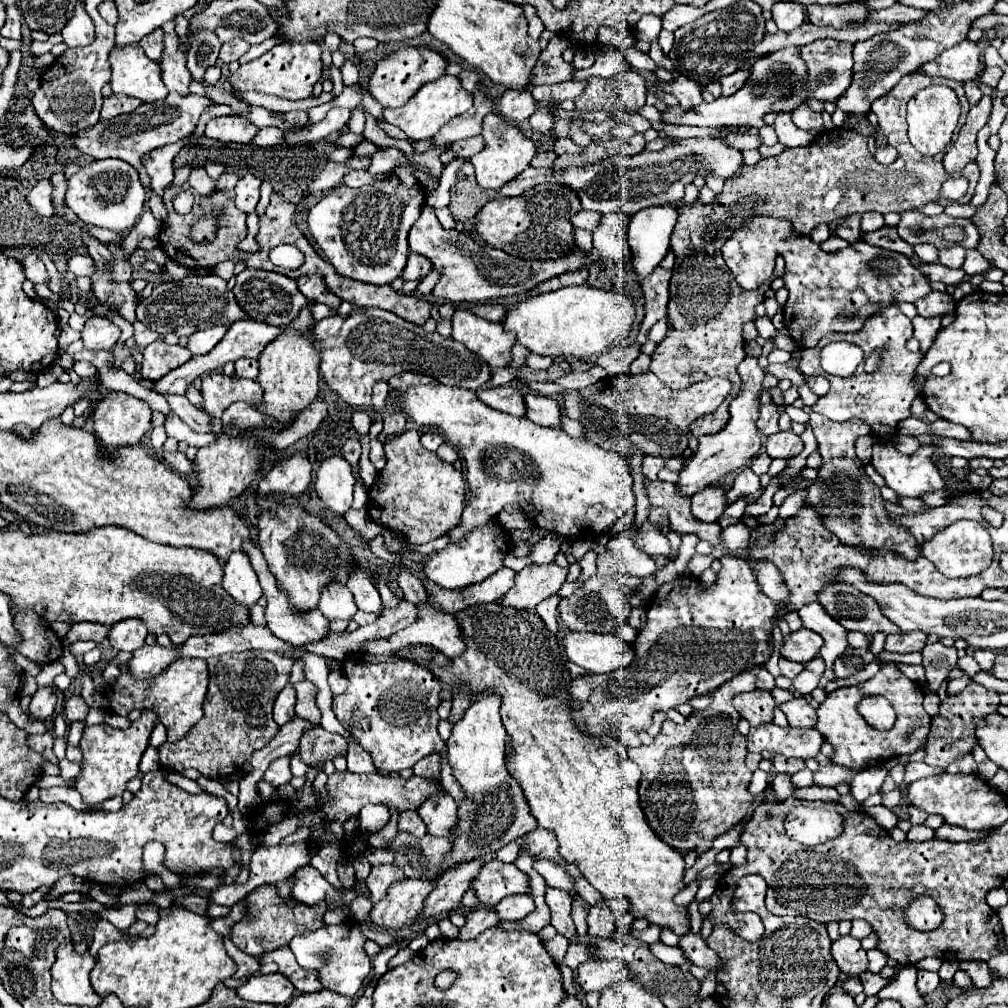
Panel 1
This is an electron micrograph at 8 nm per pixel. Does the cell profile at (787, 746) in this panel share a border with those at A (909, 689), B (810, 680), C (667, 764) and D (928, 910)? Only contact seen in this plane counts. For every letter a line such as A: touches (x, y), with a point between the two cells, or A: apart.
A: touches (819, 733)
B: apart
C: touches (746, 744)
D: apart

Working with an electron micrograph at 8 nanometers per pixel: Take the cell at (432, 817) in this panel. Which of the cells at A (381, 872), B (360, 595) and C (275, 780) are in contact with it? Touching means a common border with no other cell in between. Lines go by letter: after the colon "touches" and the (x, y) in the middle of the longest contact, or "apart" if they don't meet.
A: apart
B: apart
C: apart

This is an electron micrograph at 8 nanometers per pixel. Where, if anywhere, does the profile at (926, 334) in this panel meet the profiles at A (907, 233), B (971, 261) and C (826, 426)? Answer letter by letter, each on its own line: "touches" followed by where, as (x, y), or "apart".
A: apart
B: apart
C: apart

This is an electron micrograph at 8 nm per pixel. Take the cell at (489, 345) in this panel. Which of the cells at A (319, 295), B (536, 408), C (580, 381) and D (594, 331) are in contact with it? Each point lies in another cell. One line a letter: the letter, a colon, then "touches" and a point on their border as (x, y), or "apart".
A: apart
B: apart
C: apart
D: touches (509, 331)

